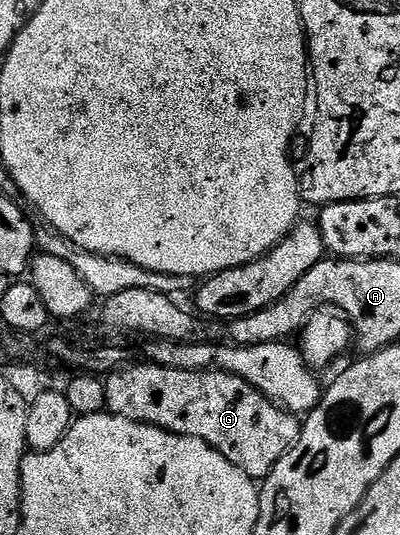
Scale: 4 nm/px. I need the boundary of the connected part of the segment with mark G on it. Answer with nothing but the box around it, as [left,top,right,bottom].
[104,362,301,481]

